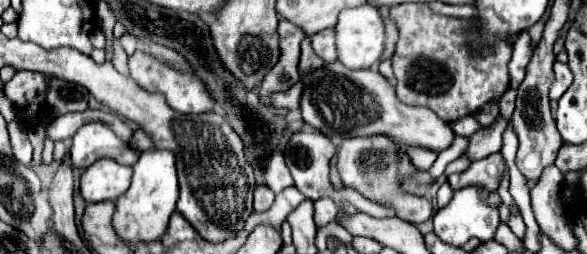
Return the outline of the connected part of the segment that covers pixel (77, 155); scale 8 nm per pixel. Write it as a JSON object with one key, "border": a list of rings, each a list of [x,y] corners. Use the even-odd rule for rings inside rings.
{"border":[[[106,123],[82,125],[72,139],[72,165],[78,169],[86,169],[102,157],[110,157],[122,165],[134,165],[138,161],[138,151],[134,151],[128,143],[114,137],[112,129]]]}

